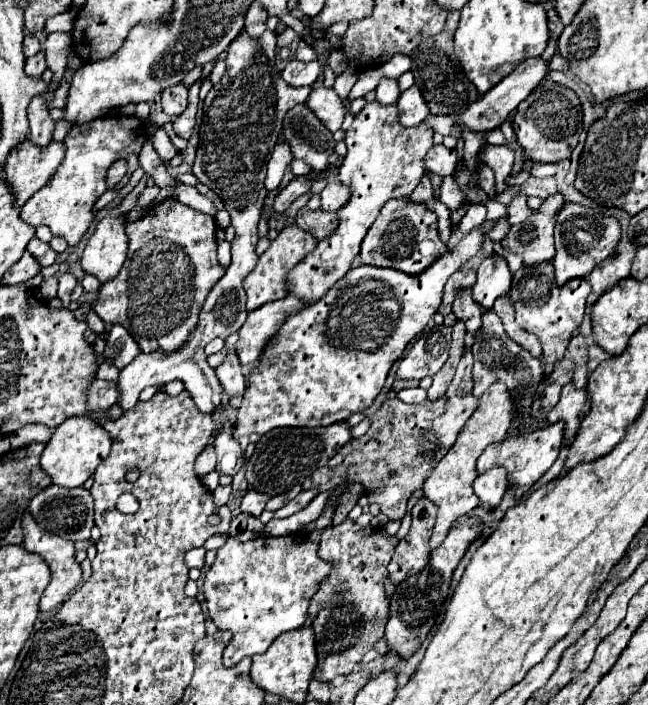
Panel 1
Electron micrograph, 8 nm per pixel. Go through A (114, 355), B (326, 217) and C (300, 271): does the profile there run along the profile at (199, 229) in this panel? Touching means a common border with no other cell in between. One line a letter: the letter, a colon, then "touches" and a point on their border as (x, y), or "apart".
A: touches (127, 332)
B: apart
C: apart

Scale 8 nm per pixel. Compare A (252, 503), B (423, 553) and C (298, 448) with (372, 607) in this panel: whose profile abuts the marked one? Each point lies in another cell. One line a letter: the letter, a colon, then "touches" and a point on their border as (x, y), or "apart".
A: apart
B: touches (391, 559)
C: apart

